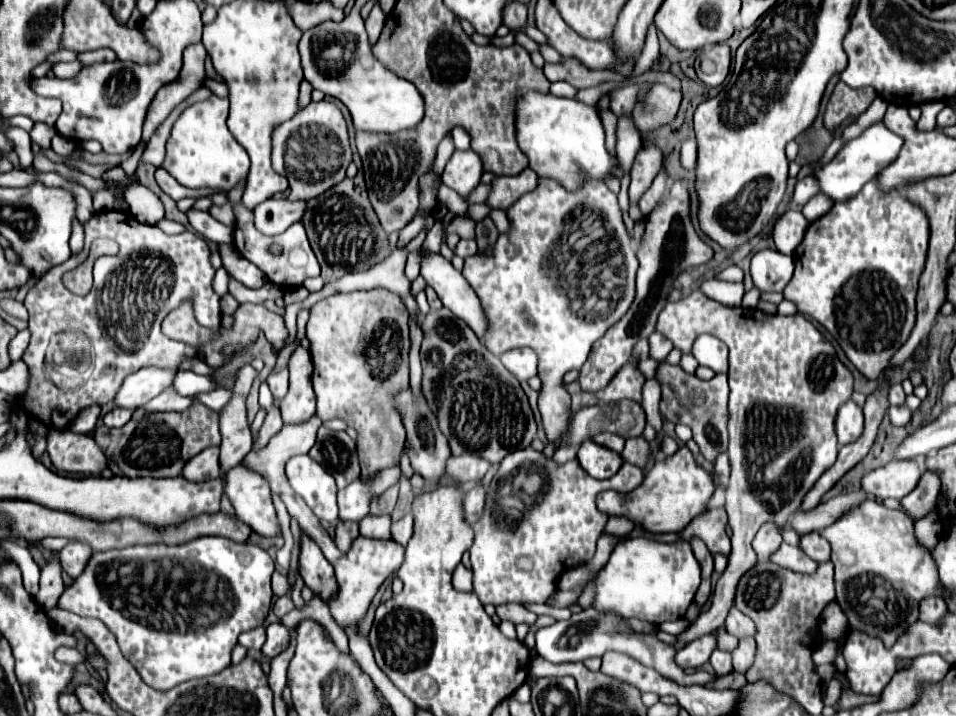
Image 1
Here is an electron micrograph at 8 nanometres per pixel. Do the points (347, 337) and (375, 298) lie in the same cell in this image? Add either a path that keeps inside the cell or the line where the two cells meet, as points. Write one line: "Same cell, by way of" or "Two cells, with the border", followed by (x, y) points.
Same cell, by way of (360, 311)

